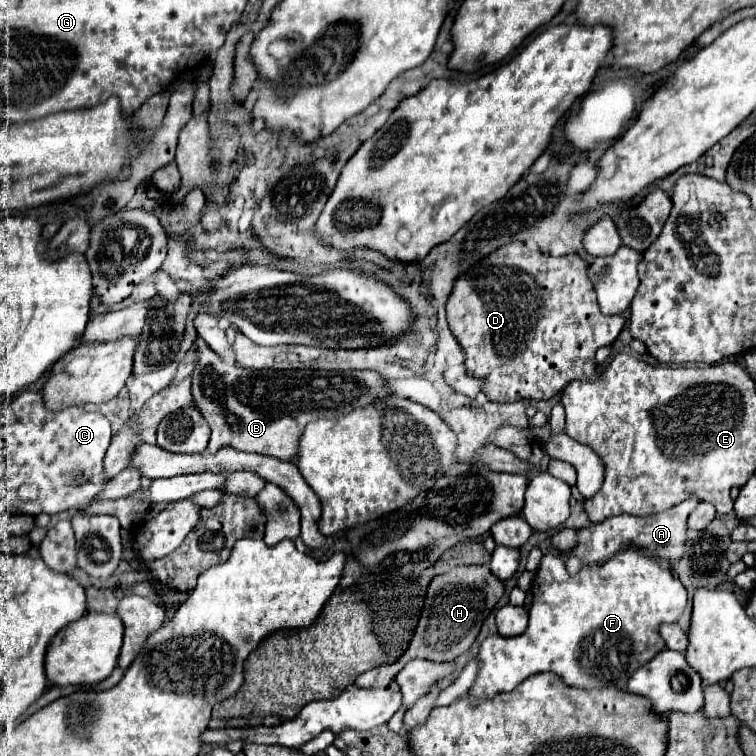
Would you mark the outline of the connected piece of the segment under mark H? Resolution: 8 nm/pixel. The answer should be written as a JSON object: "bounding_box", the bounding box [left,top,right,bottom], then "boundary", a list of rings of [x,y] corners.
{"bounding_box":[354,566,504,688],"boundary":[[[454,566],[446,574],[436,576],[428,586],[422,616],[408,650],[394,664],[364,672],[358,680],[354,680],[354,686],[388,688],[394,676],[414,658],[426,658],[430,662],[452,662],[474,644],[482,622],[486,620],[494,604],[502,598],[502,594],[504,584],[502,580],[494,578],[494,574],[490,574],[488,566]]]}

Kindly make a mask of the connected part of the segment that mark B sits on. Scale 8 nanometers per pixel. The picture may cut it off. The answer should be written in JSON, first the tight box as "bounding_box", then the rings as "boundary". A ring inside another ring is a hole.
{"bounding_box":[192,338,390,460],"boundary":[[[198,338],[198,366],[192,372],[192,396],[196,408],[202,412],[206,422],[212,428],[212,438],[208,452],[216,452],[224,446],[232,446],[244,452],[258,452],[266,456],[274,456],[280,460],[292,460],[298,452],[298,436],[304,426],[318,418],[332,418],[340,414],[348,414],[358,406],[368,406],[370,402],[388,396],[390,392],[382,386],[382,376],[370,370],[362,372],[326,372],[326,370],[246,370],[238,366],[230,366],[220,360],[216,352],[208,348],[208,344]]]}

